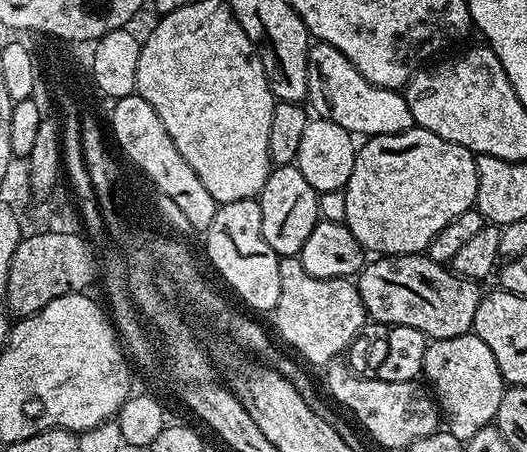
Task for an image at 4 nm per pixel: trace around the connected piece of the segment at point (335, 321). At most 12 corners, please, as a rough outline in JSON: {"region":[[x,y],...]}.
{"region":[[279,262],[275,329],[326,366],[368,324],[356,282]]}

